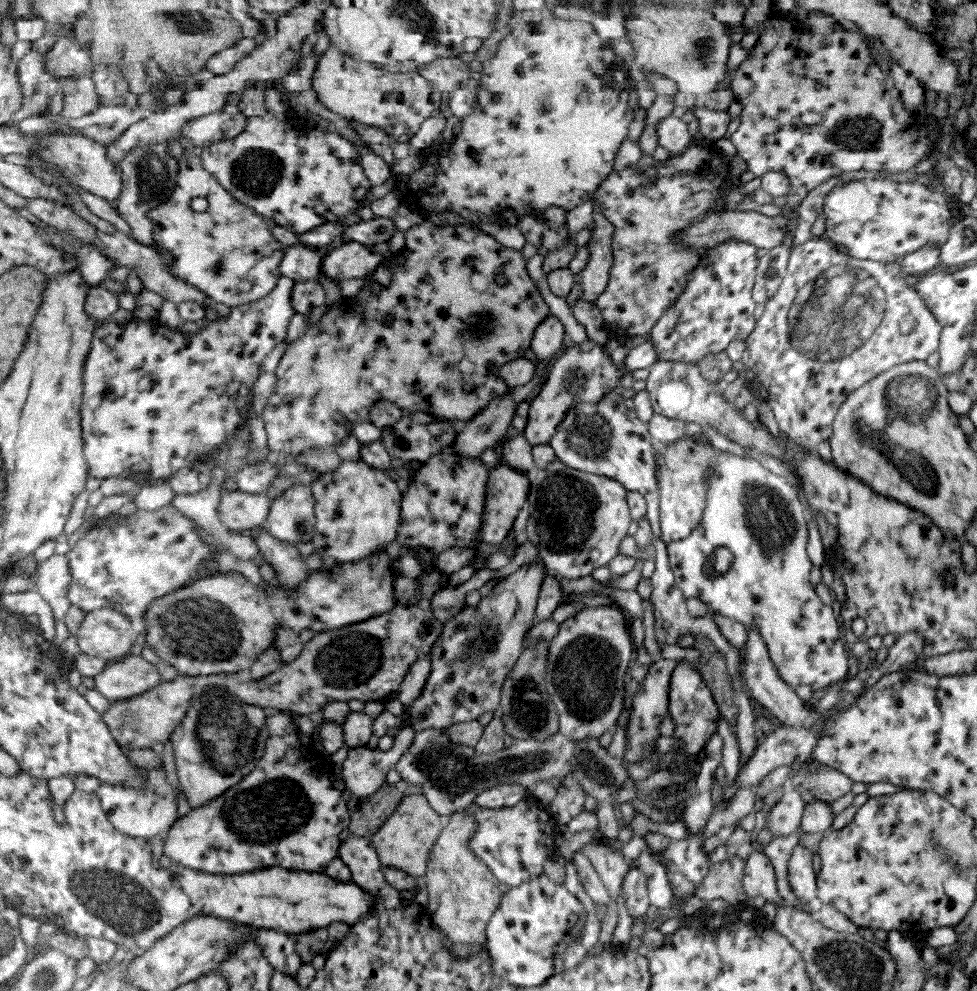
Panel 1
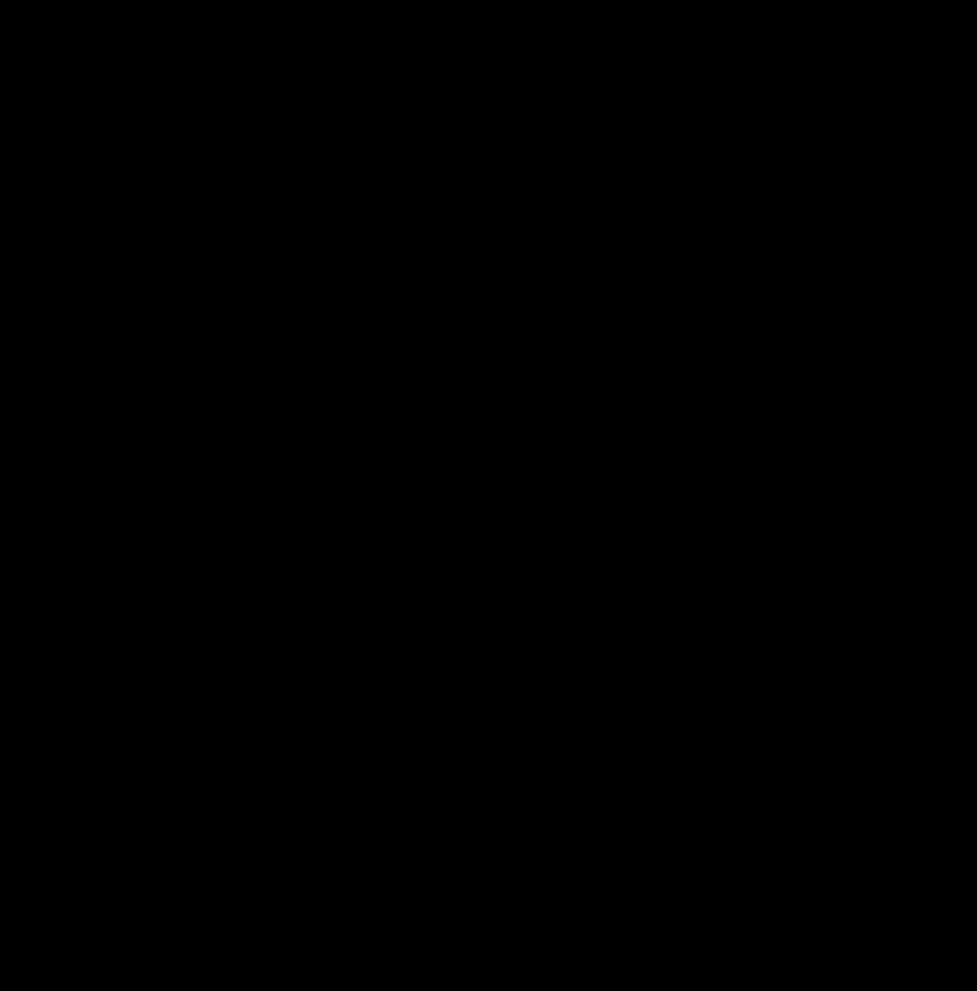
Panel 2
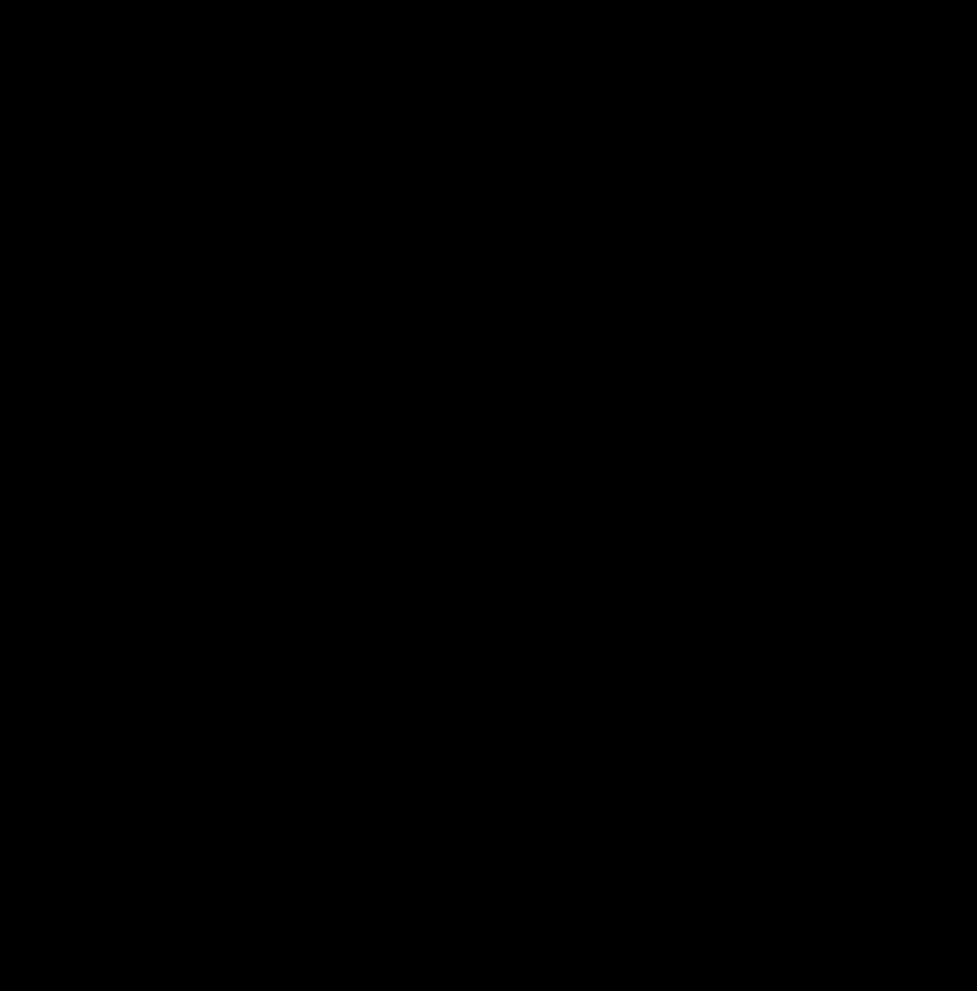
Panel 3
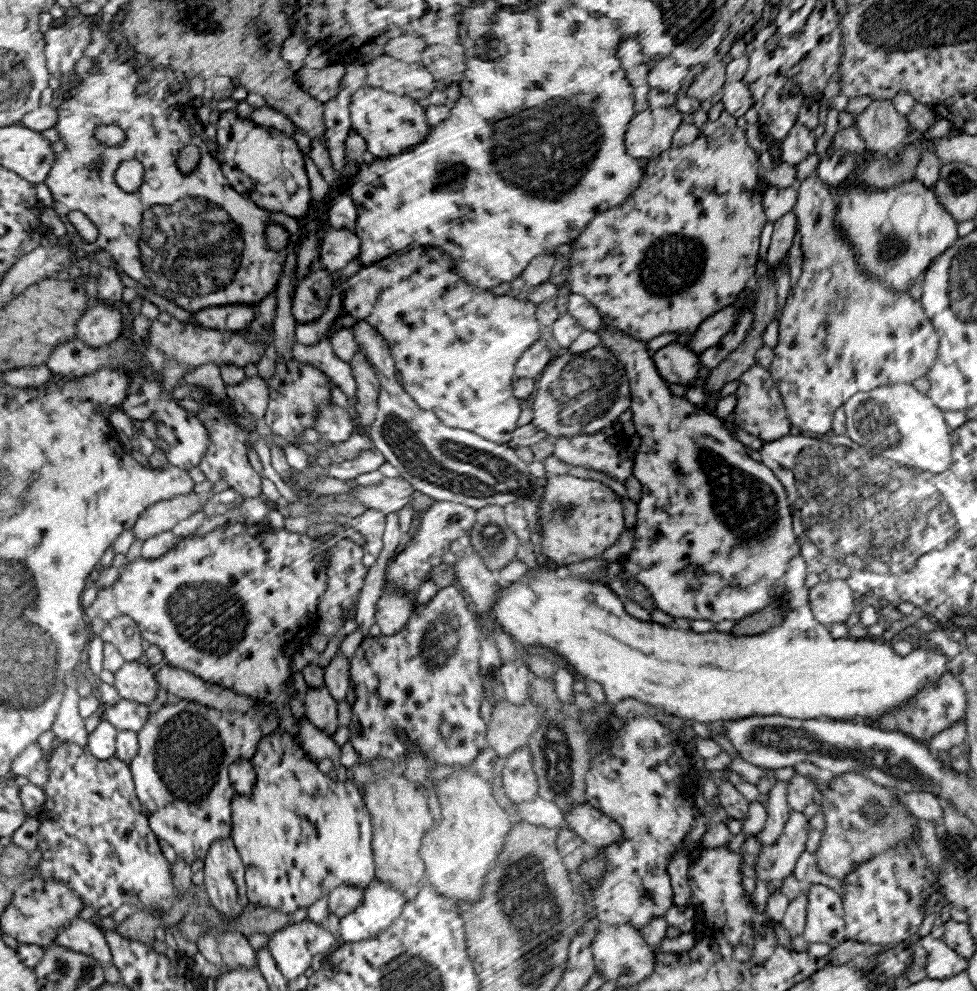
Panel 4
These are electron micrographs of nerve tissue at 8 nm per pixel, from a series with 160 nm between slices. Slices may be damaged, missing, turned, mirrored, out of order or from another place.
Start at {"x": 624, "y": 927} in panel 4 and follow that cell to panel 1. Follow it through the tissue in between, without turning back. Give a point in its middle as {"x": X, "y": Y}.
{"x": 527, "y": 941}

